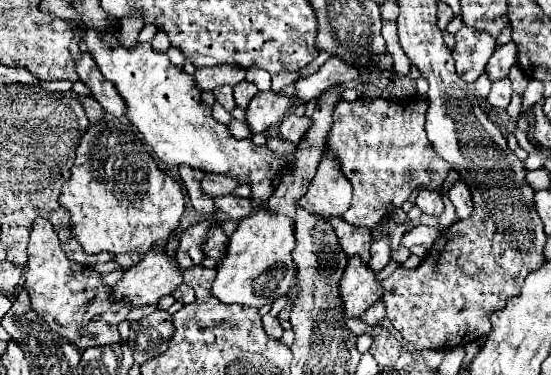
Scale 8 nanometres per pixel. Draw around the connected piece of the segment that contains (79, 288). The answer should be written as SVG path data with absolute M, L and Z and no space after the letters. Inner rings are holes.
M37 218L31 228L25 288L29 290L33 310L49 324L51 330L67 338L79 350L117 344L121 340L117 326L133 310L129 302L125 306L121 306L121 302L109 302L109 286L103 282L103 274L89 272L87 266L69 260L65 250L61 250L53 224L45 218Z

